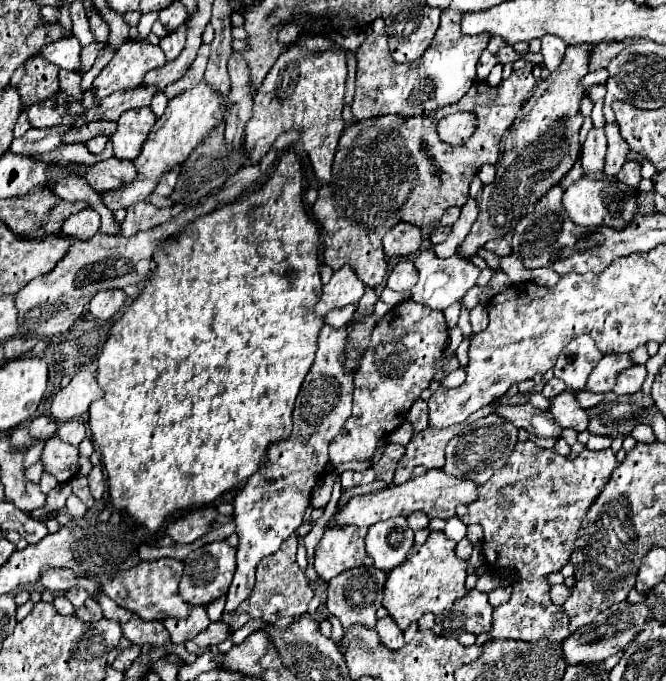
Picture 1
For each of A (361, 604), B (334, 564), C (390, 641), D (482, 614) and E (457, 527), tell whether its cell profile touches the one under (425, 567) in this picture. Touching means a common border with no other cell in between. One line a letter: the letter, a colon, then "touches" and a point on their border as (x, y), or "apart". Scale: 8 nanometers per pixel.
A: touches (383, 589)
B: apart
C: touches (395, 623)
D: touches (452, 604)
E: touches (447, 537)

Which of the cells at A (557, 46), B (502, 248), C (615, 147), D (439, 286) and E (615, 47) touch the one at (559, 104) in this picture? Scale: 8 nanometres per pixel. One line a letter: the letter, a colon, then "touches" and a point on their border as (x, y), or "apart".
A: touches (562, 60)
B: touches (492, 240)
C: apart
D: touches (462, 256)
E: touches (590, 56)

